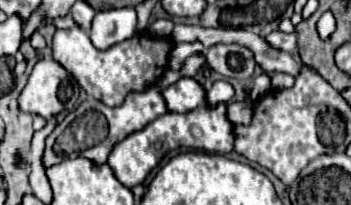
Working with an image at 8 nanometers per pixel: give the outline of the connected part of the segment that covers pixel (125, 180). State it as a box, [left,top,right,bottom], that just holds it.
[107,103,233,187]

